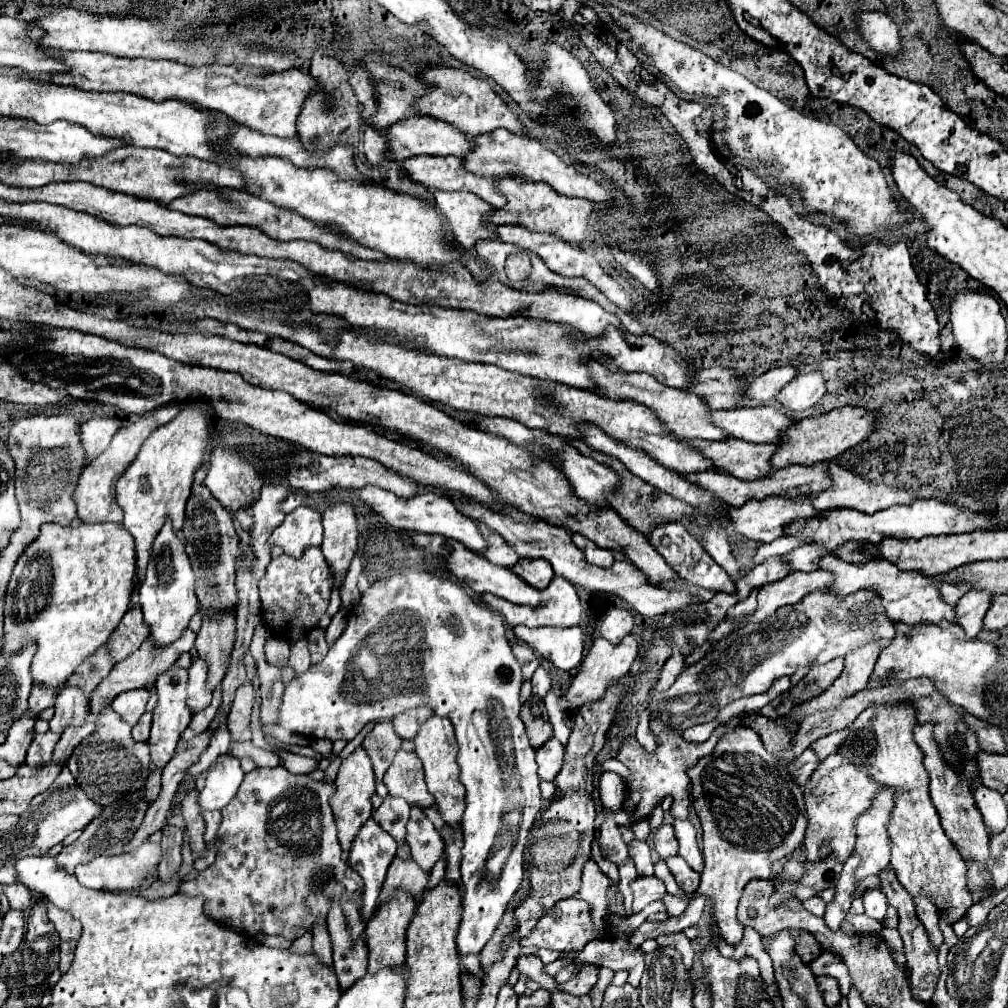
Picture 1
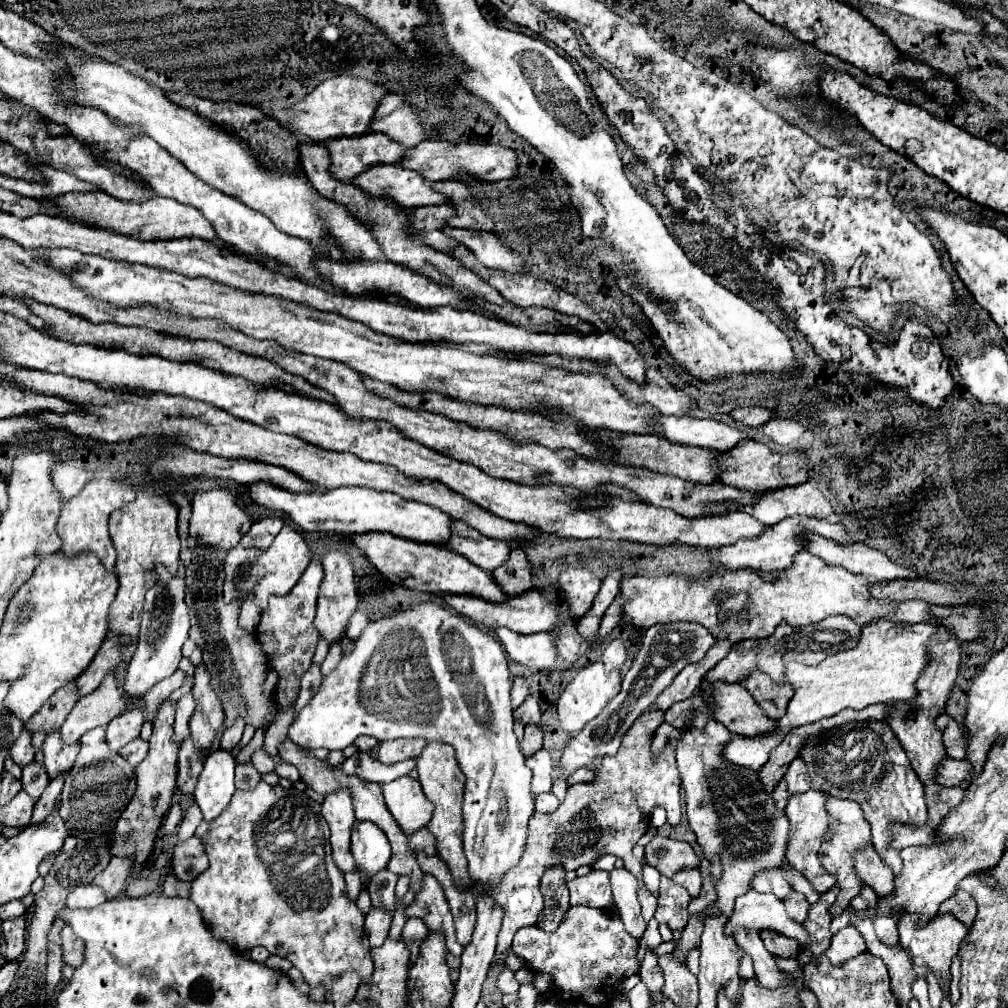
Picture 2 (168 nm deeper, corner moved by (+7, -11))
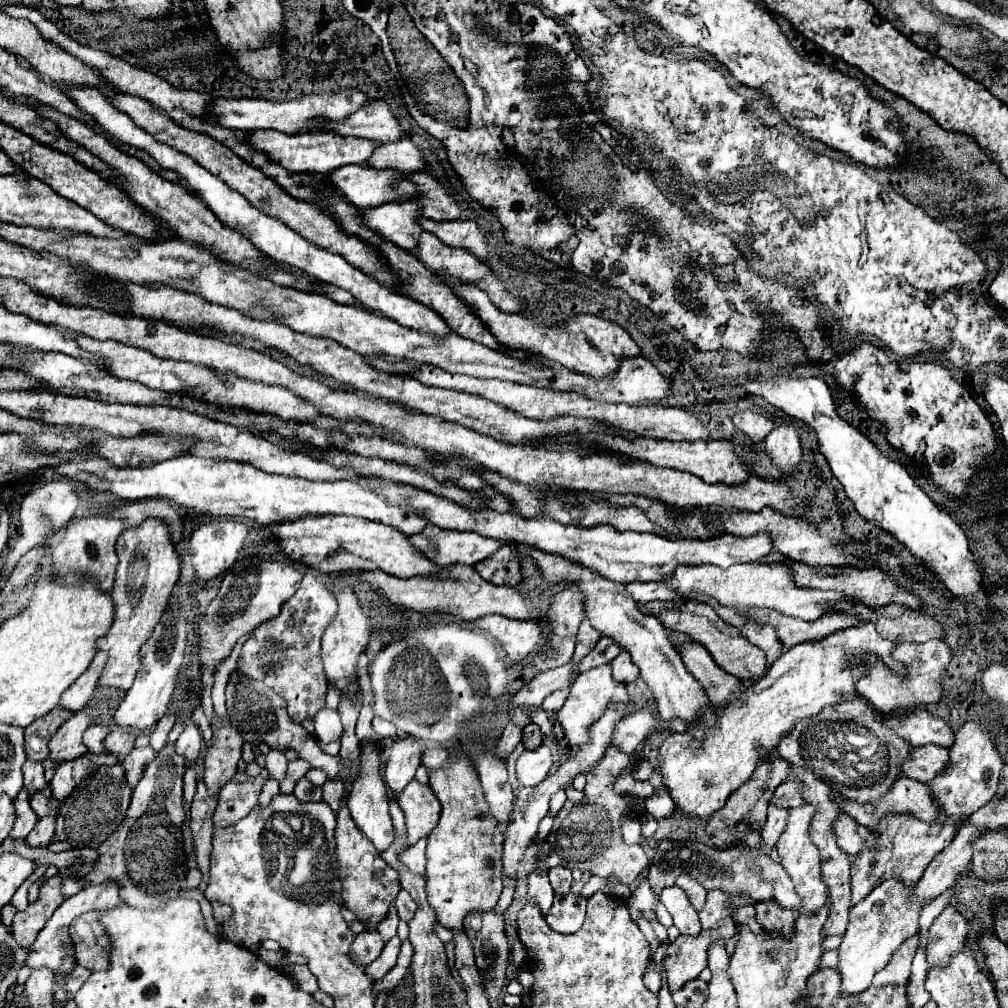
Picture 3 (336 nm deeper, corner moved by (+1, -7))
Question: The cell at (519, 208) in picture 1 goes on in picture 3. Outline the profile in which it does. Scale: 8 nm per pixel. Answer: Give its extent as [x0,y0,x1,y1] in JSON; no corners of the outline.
[411,172,461,220]

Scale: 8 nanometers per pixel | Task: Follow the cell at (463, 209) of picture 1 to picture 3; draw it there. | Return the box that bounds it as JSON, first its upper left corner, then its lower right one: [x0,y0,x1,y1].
[361,200,423,252]

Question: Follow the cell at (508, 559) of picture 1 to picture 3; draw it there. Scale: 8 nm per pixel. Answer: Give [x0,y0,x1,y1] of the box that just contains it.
[409,524,501,564]

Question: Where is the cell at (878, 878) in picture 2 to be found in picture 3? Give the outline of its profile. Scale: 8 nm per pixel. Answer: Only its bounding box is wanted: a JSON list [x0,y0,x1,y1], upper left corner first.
[833,814,873,856]

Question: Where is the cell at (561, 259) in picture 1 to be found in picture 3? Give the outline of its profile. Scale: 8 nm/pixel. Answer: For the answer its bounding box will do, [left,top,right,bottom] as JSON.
[419,218,489,260]

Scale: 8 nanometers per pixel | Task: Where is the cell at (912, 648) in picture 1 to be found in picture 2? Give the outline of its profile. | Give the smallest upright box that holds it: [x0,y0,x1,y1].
[723,620,937,772]

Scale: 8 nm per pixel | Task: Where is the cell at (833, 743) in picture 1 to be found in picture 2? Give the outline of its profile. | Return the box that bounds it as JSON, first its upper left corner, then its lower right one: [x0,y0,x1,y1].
[785,758,809,796]

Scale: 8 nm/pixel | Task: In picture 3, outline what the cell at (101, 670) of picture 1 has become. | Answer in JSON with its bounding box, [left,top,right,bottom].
[25,706,71,760]

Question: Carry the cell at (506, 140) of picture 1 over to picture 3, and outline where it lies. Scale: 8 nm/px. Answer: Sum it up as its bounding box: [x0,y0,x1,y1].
[367,138,429,174]

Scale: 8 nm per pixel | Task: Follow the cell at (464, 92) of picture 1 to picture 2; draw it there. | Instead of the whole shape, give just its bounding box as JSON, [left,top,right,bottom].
[371,94,431,148]

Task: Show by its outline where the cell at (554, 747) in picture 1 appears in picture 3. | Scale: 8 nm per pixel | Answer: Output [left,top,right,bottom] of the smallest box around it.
[517,746,553,786]

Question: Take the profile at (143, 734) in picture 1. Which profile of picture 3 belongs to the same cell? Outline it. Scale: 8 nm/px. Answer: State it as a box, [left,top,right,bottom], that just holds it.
[119,746,155,786]

